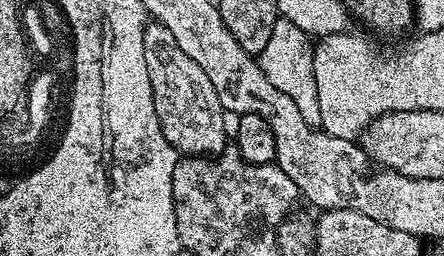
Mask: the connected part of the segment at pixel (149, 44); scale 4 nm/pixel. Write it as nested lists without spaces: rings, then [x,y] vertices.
[[[145,23],[144,49],[148,85],[154,94],[154,110],[168,144],[184,156],[212,158],[225,151],[226,113],[222,102],[218,102],[218,94],[210,78],[206,78],[206,70],[202,70],[194,58],[186,58],[178,42],[174,42],[174,34],[160,23]]]

